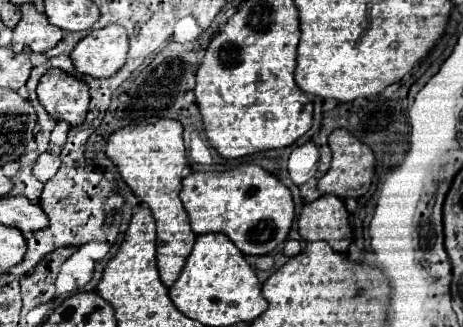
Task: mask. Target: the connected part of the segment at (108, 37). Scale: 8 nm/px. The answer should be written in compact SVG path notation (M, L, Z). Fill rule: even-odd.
M120 25L90 31L74 49L72 61L78 73L102 79L112 77L126 61L128 35Z

